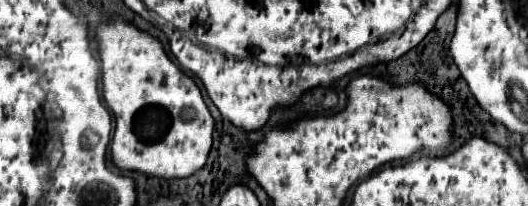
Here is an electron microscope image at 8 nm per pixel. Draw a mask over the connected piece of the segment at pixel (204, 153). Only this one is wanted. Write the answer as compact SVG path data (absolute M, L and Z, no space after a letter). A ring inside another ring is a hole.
M124 20L106 22L98 28L98 44L102 68L112 68L102 76L104 82L104 100L114 112L116 130L112 136L112 160L122 170L136 170L146 176L158 178L186 178L198 172L208 158L212 148L212 130L214 118L208 112L208 106L200 94L196 82L186 76L162 50L162 44L146 32L140 32Z

